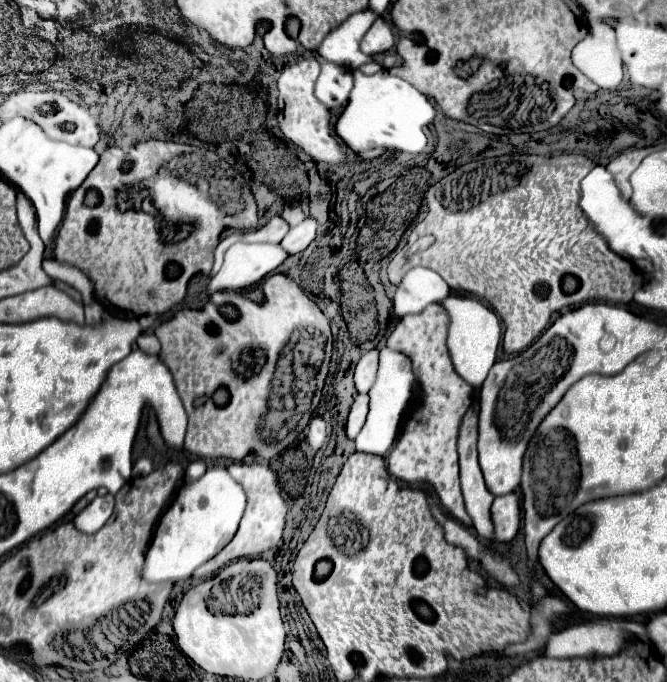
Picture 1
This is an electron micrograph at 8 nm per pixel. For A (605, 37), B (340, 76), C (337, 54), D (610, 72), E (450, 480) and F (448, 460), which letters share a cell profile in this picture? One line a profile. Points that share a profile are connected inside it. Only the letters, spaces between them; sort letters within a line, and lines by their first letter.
A D
B
C
E F

